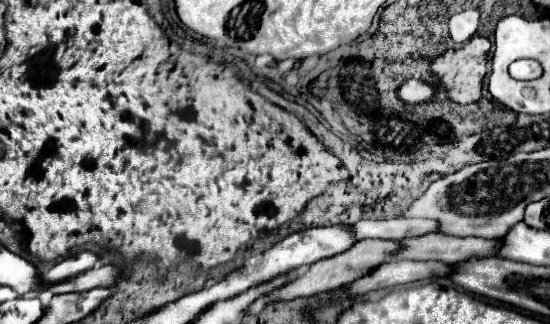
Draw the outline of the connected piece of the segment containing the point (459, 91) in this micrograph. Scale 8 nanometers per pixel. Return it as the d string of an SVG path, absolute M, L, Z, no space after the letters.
M473 36L471 40L467 40L467 44L463 48L451 48L433 60L435 68L431 64L431 72L433 72L433 76L437 76L437 80L445 88L449 100L453 100L457 104L471 104L471 102L477 102L481 98L483 78L487 74L487 52L489 52L489 48L491 48L491 42L487 38Z

